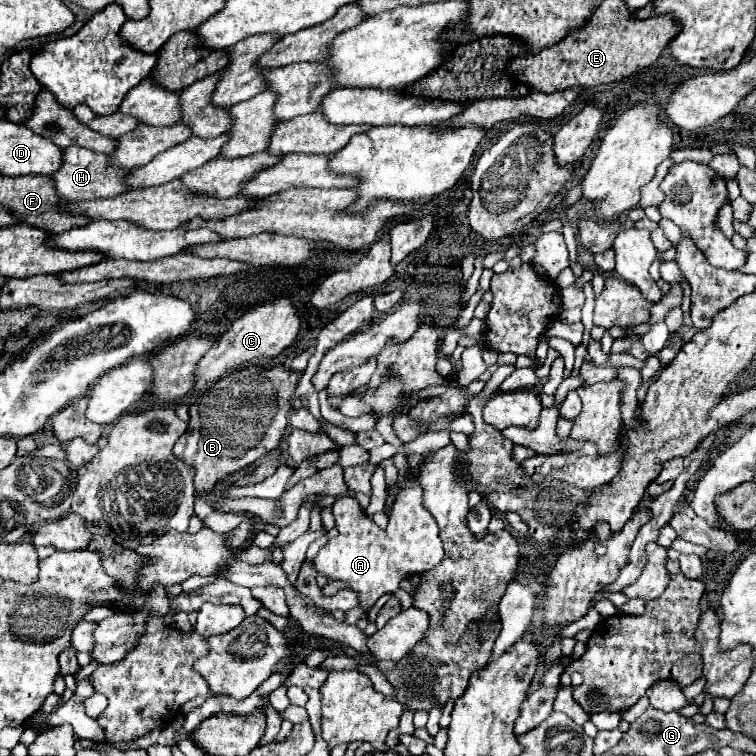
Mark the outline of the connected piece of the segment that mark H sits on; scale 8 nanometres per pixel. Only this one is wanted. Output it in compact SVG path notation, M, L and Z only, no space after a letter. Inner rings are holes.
M67 147L63 149L63 161L61 167L51 175L55 191L61 199L67 201L85 201L85 199L95 199L95 197L115 197L127 187L123 185L123 177L127 175L127 169L111 167L109 159L105 153L95 153L83 147Z

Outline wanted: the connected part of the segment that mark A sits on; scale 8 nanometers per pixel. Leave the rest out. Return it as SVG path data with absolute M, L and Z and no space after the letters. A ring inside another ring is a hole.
M397 453L393 463L399 469L399 485L395 493L395 505L389 515L389 525L381 529L351 495L337 497L333 503L333 517L339 535L329 539L313 559L319 573L325 573L329 581L343 581L349 589L359 593L361 605L371 607L383 593L399 589L403 579L421 575L443 561L443 543L439 539L437 521L427 513L423 505L423 487L419 483L419 471L407 461L407 455Z

